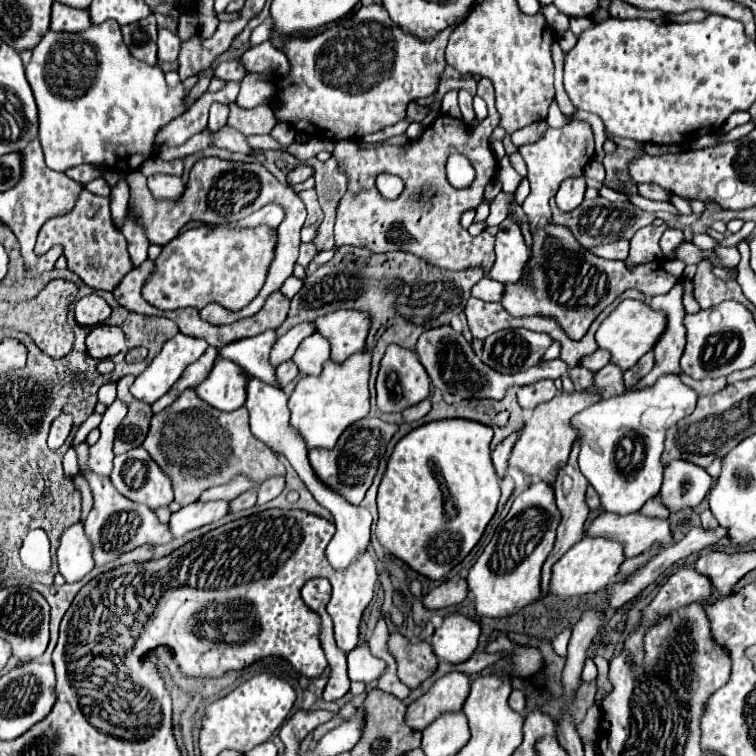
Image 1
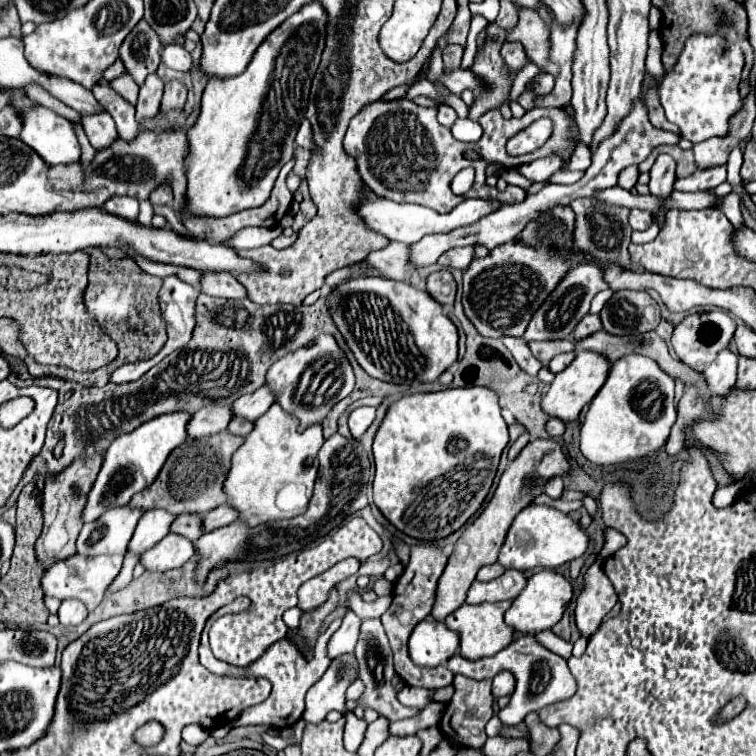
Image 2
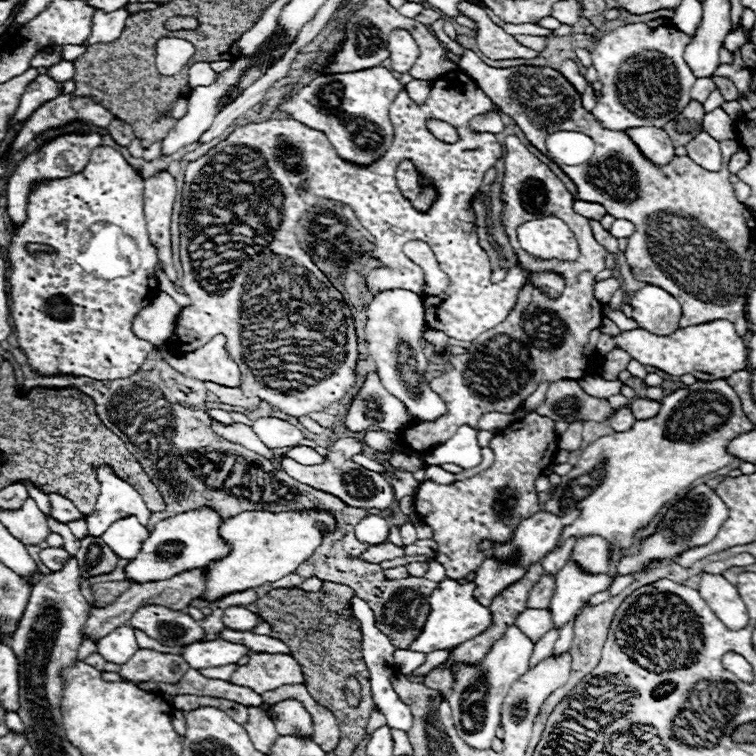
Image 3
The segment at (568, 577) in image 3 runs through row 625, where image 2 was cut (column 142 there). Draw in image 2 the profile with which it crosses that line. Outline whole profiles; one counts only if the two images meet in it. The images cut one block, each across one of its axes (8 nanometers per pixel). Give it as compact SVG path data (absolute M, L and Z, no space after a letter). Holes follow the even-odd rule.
M178 534L164 536L158 544L140 556L140 562L148 572L166 572L184 566L194 556L194 544Z

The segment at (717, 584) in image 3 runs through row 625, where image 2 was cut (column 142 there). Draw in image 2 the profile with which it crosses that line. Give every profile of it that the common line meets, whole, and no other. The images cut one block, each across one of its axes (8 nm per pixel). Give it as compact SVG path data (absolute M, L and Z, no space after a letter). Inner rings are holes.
M146 722L146 726L140 726L136 730L136 742L140 746L156 746L162 740L164 726L158 726L158 722Z

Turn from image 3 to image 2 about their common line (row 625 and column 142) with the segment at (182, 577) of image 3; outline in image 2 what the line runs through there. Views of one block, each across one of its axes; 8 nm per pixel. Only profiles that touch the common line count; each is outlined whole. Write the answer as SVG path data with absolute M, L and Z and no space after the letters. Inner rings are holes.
M150 74L146 82L140 86L140 96L136 104L138 122L142 122L142 118L154 118L154 114L158 114L162 92L164 92L164 82L156 74Z

